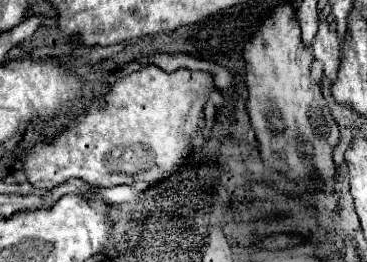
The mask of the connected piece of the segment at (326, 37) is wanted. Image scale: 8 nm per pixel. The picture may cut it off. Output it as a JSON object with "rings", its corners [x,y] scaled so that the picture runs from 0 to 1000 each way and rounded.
{"rings":[[[875,80],[869,95],[869,126],[853,156],[853,210],[864,233],[880,240],[880,271],[886,271],[886,294],[907,317],[918,279],[924,279],[924,256],[929,256],[929,179],[924,179],[924,149],[918,149],[918,126],[896,111],[891,88]]]}

